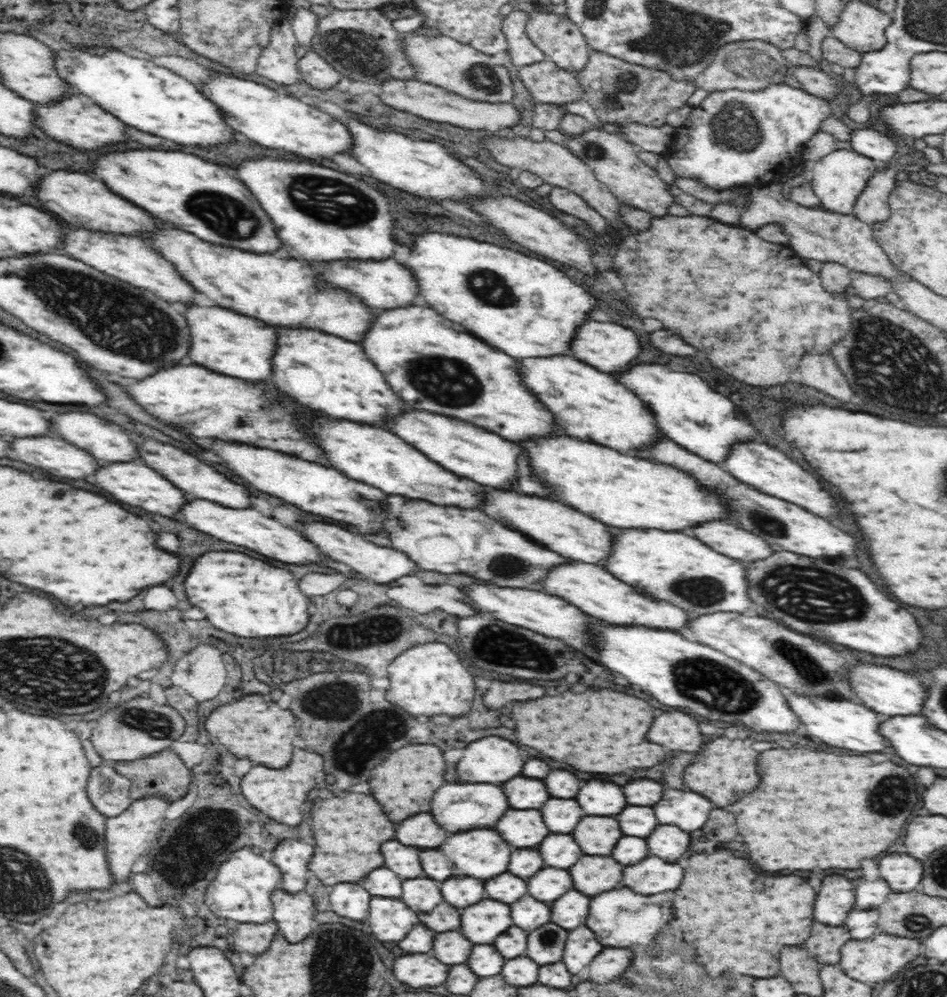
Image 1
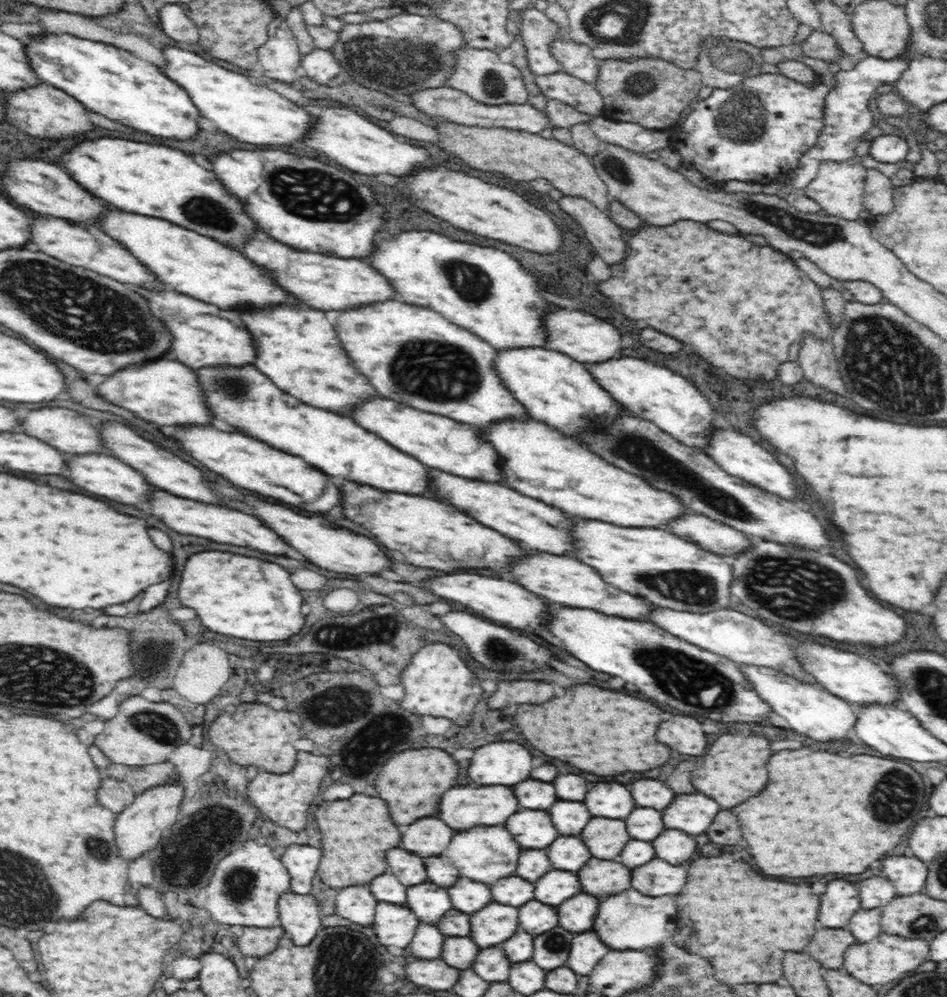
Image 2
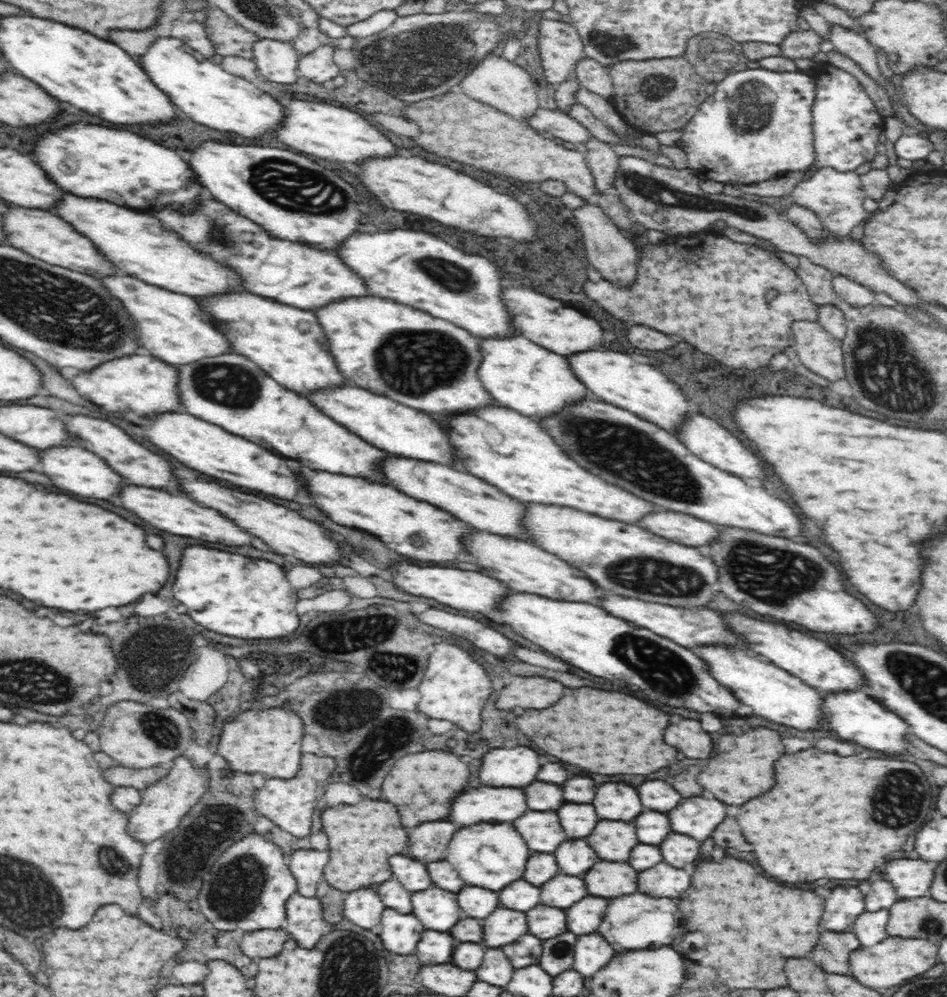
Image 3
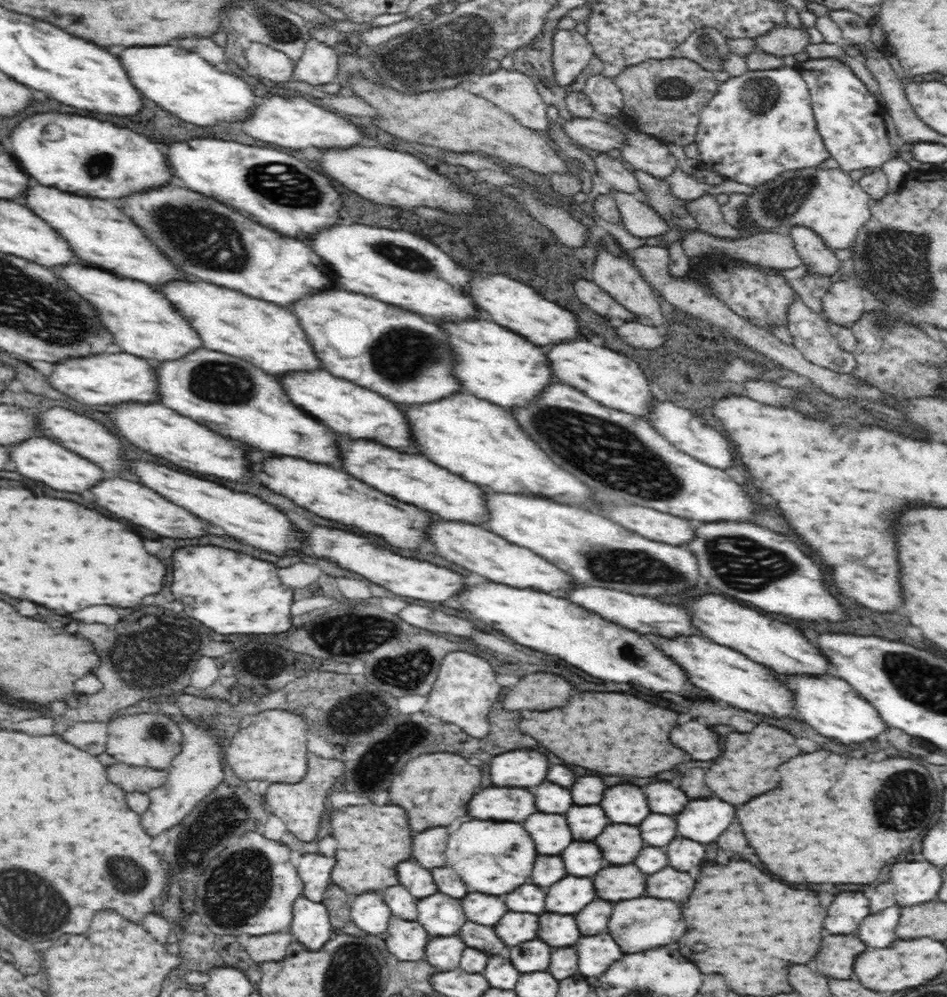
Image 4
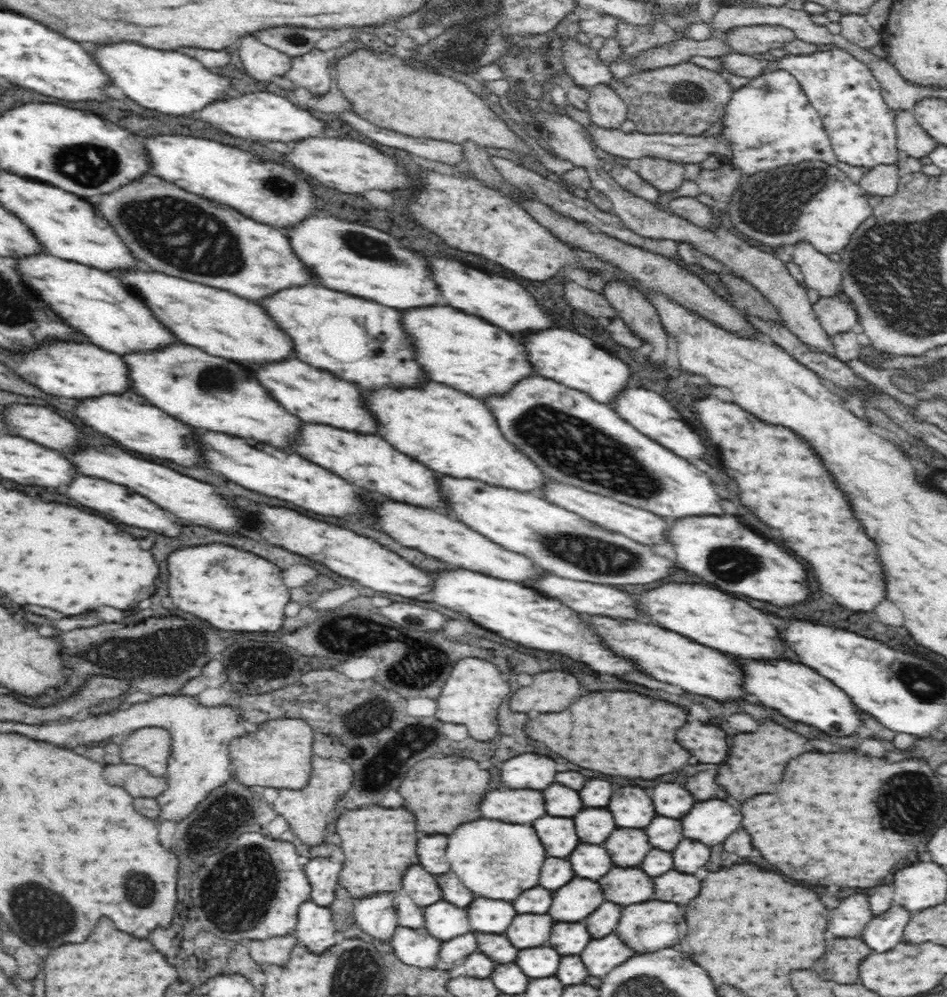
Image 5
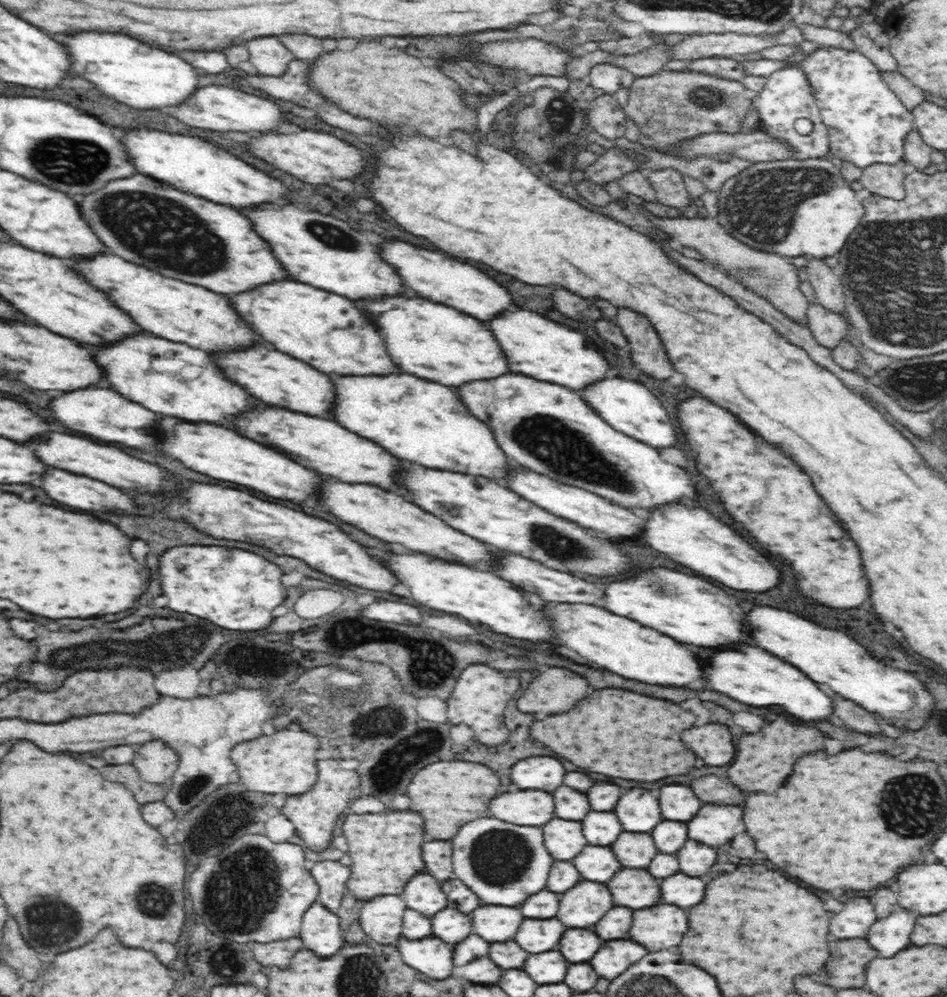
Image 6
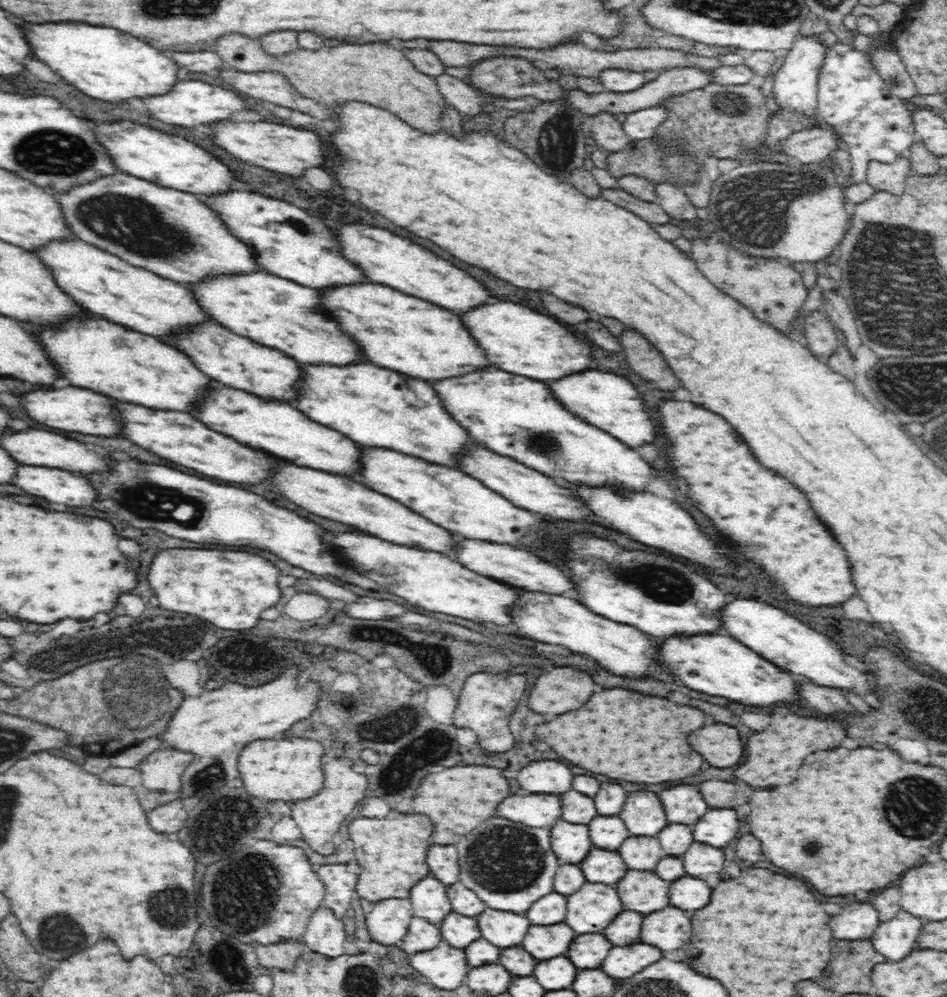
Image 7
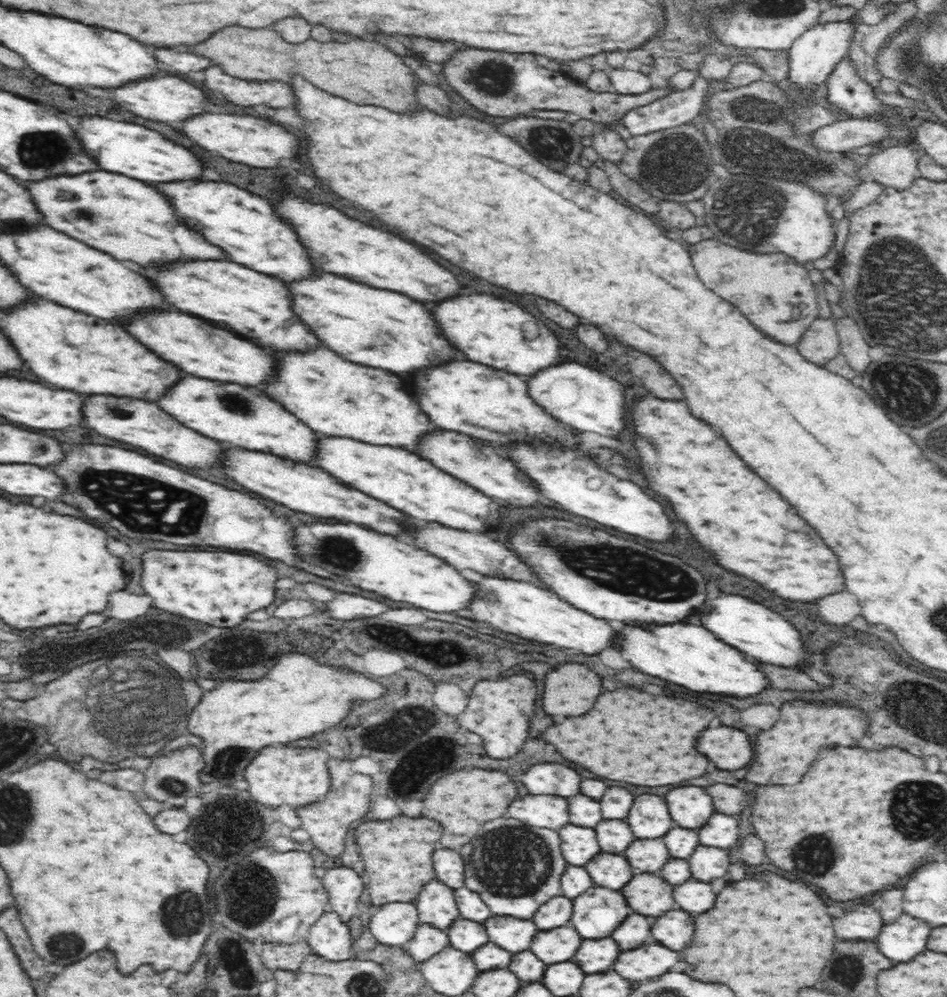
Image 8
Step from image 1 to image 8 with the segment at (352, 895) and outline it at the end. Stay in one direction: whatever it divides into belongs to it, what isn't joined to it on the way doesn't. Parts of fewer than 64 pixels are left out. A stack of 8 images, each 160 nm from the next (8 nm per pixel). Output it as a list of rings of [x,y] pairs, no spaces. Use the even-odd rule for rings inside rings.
[[[392,902],[378,908],[369,919],[369,928],[380,944],[405,946],[413,940],[422,923],[414,904]]]

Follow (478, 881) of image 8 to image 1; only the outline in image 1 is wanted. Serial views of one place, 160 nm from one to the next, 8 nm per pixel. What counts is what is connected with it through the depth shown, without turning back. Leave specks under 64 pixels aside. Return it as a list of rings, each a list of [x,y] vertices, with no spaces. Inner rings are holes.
[[[494,830],[450,834],[440,848],[462,874],[482,882],[508,872],[512,854],[512,846]]]

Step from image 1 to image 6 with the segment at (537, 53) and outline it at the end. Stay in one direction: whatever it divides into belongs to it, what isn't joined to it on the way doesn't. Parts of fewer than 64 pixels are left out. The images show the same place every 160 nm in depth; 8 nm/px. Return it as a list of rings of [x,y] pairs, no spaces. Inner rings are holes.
[[[600,63],[591,68],[587,80],[594,88],[600,88],[606,94],[613,95],[618,90],[630,89],[636,78],[634,73],[625,68]]]

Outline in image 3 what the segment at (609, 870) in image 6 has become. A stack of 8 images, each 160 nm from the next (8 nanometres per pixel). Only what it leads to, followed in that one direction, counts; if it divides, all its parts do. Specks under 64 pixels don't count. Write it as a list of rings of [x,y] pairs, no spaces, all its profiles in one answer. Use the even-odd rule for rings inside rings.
[[[584,840],[564,842],[554,854],[561,872],[570,876],[580,876],[598,862],[598,854]]]

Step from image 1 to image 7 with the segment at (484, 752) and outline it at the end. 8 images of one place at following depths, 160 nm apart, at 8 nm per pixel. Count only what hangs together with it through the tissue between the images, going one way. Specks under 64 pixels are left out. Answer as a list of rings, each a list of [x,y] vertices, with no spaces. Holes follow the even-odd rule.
[[[554,760],[528,764],[518,776],[518,782],[524,790],[536,794],[560,794],[560,796],[572,790],[572,780],[574,780],[572,770],[566,764]]]

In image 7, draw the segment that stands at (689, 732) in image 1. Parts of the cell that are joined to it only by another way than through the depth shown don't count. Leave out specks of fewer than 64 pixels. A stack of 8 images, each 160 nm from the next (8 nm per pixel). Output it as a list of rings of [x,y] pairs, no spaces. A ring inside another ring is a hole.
[[[724,724],[706,726],[690,734],[690,746],[716,768],[736,766],[744,758],[744,742],[738,730]]]

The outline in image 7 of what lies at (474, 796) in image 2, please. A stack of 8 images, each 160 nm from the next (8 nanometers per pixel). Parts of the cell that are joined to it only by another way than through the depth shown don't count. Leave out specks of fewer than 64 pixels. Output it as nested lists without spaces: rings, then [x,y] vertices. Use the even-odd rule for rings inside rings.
[[[522,794],[522,796],[506,798],[498,814],[532,828],[547,827],[550,829],[563,817],[560,804],[560,798],[556,795]]]

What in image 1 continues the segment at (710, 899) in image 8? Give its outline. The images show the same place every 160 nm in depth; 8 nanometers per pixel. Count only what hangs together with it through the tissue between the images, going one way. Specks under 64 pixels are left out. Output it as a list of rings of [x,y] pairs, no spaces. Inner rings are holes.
[[[650,856],[636,866],[626,868],[624,886],[632,888],[636,894],[660,894],[668,890],[678,890],[684,878],[684,870],[678,864],[668,864],[656,856]]]

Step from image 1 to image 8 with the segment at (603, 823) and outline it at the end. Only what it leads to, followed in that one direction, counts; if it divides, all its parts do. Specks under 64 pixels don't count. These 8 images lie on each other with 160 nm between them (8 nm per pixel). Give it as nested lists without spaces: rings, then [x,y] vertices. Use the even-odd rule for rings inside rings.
[[[662,837],[635,839],[628,847],[622,855],[638,873],[658,873],[671,857]]]

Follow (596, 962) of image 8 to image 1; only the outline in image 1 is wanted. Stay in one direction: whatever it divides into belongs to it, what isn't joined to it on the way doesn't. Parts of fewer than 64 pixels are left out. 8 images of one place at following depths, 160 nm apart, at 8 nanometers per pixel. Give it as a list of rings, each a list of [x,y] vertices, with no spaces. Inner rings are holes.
[[[524,896],[518,902],[514,902],[512,914],[514,914],[514,924],[528,933],[549,924],[551,920],[549,904],[538,902],[532,896]]]

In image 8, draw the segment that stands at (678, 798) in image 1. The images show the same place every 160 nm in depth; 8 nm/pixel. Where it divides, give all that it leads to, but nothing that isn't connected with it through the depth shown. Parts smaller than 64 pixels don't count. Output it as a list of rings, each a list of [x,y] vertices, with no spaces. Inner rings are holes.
[[[714,814],[697,833],[702,845],[732,851],[740,838],[740,824],[734,816]]]

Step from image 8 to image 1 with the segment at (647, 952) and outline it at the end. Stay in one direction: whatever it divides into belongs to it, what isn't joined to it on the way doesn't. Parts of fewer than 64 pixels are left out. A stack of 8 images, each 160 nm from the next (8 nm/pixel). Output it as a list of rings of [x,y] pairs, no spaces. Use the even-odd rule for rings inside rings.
[[[580,927],[569,931],[562,961],[572,974],[578,975],[604,948],[590,928]]]

